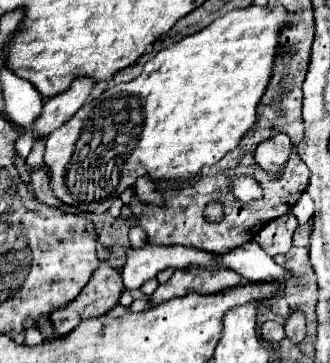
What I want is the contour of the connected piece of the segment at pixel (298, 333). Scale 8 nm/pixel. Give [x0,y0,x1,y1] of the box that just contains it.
[285,311,305,343]

